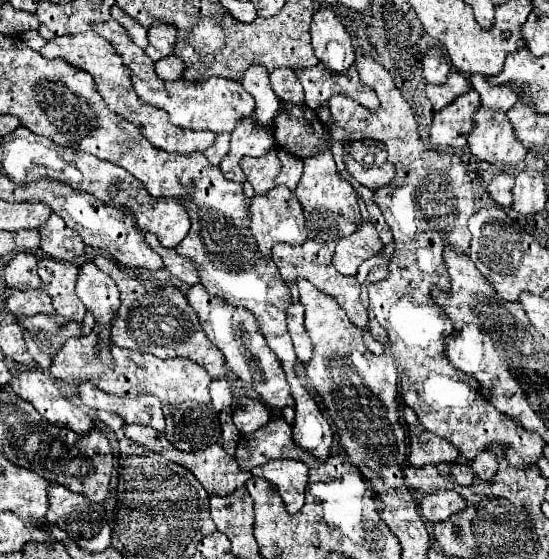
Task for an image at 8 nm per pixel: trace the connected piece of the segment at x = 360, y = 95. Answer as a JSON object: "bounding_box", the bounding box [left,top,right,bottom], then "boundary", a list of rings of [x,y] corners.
{"bounding_box":[297,63,379,111],"boundary":[[[319,63],[317,67],[301,69],[297,75],[305,89],[305,105],[311,109],[325,105],[335,95],[347,95],[355,99],[359,105],[367,107],[369,111],[377,111],[379,107],[375,91],[359,79],[355,65],[347,69],[347,73],[333,73],[327,71],[323,63]]]}

